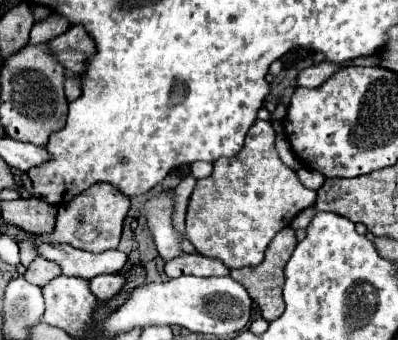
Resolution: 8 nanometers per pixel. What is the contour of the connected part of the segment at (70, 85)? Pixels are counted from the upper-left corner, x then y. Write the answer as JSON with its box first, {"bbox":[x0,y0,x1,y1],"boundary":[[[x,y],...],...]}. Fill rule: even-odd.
{"bbox":[64,76,82,102],"boundary":[[[70,76],[64,86],[66,86],[66,98],[68,98],[68,102],[76,100],[82,94],[82,82],[78,80],[78,76]]]}

